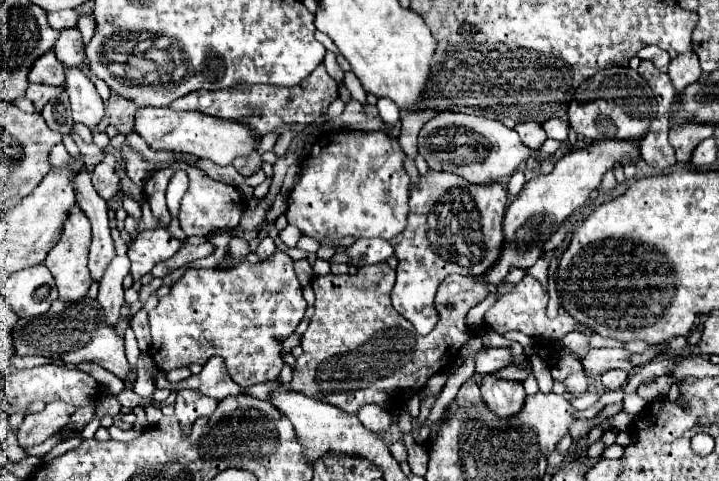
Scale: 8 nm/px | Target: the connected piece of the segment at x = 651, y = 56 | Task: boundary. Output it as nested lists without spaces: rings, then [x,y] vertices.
[[[657,45],[643,47],[643,49],[637,53],[637,57],[639,57],[639,59],[649,59],[649,61],[653,61],[653,63],[655,63],[655,67],[657,67],[659,71],[663,71],[663,73],[667,71],[669,61],[671,61],[669,53],[667,53],[667,51],[663,51],[663,49],[657,49]]]

